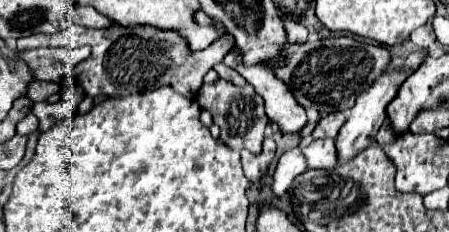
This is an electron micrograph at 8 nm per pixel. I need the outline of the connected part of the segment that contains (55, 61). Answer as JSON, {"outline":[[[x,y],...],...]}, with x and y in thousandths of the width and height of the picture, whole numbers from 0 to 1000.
{"outline":[[[183,198],[169,216],[151,207],[80,207],[49,216],[40,250],[62,284],[80,345],[134,353],[143,319],[165,302],[165,284],[200,241],[200,198]]]}

